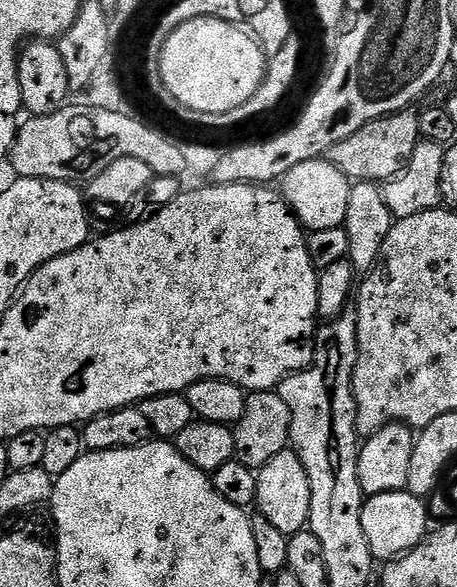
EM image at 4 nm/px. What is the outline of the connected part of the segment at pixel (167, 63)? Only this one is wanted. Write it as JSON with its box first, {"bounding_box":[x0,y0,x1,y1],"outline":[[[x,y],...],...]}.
{"bounding_box":[157,19,269,113],"outline":[[[189,19],[189,23],[181,23],[181,27],[177,27],[162,41],[160,49],[163,50],[157,58],[159,76],[168,91],[174,95],[176,102],[185,107],[193,107],[193,111],[220,113],[233,111],[241,107],[241,103],[249,103],[249,99],[253,99],[253,91],[261,87],[267,73],[269,57],[263,52],[259,42],[246,29],[221,19]]]}

